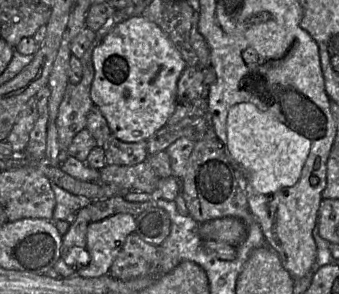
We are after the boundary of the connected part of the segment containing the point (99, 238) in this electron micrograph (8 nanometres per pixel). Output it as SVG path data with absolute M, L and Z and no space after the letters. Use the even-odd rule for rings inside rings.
M119 213L88 225L86 233L87 263L77 274L84 278L108 275L126 237L135 231L135 217Z

